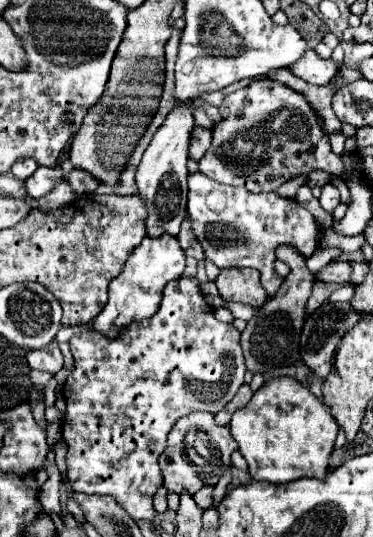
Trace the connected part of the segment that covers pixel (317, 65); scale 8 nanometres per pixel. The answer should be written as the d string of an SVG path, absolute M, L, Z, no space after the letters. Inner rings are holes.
M307 48L303 56L287 68L293 72L293 76L309 84L329 84L343 70L343 64L337 64L331 58L323 60L313 48Z

